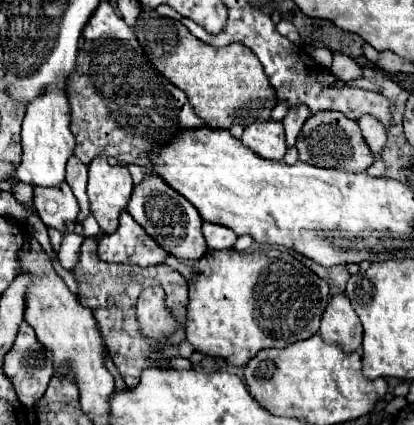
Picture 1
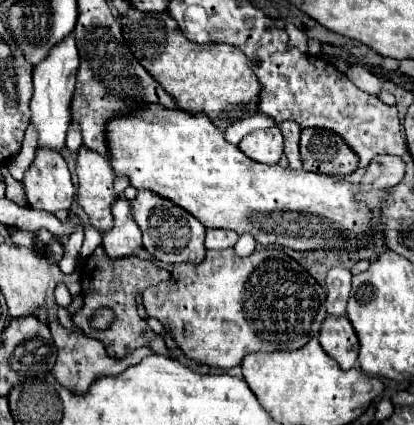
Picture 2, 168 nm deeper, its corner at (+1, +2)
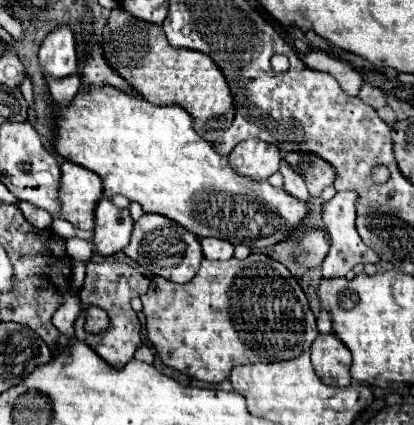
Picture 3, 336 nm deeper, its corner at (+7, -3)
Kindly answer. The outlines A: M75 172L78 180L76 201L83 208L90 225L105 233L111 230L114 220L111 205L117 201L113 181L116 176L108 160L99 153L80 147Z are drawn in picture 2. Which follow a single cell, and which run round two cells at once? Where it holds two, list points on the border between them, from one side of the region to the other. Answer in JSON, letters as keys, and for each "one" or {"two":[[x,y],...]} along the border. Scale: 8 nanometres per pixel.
{"A":"one"}

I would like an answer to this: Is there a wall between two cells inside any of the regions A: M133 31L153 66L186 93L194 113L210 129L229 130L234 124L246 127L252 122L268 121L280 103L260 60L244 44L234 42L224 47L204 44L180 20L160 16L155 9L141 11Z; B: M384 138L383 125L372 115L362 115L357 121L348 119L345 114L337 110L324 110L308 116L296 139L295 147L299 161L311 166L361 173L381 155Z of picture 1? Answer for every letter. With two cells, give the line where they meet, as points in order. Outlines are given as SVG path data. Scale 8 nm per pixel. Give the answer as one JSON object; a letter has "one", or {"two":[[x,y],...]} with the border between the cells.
{"A":"one","B":{"two":[[358,121],[357,126],[365,143],[377,155]]}}

